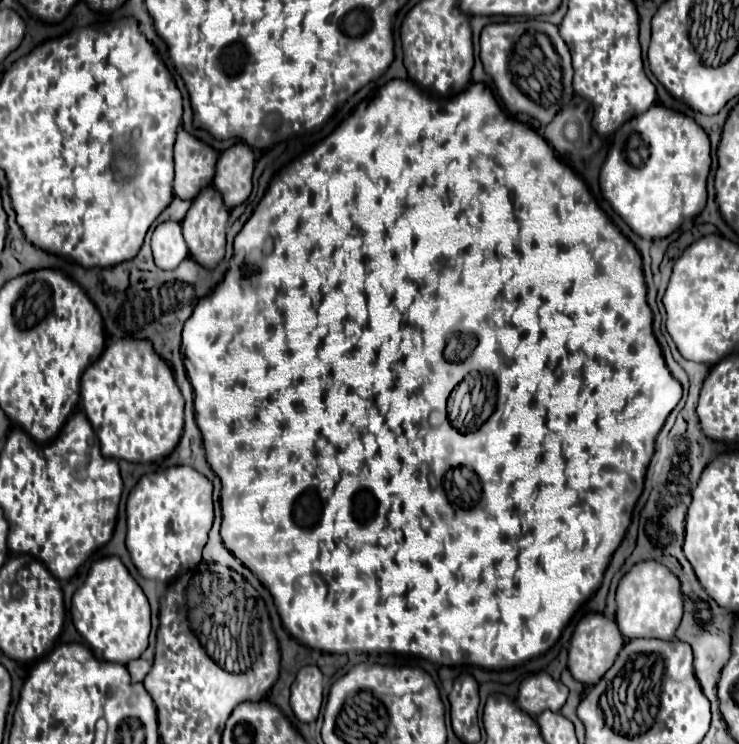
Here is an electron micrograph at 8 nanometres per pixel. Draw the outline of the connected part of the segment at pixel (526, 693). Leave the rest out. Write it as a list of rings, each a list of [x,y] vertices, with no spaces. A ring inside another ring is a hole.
[[[540,672],[540,674],[526,678],[520,684],[516,704],[534,718],[534,716],[542,714],[544,710],[560,712],[566,698],[568,698],[568,688],[562,682],[552,680],[550,674]]]

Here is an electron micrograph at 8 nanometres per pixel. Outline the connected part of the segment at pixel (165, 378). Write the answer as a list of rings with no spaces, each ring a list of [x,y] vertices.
[[[114,340],[106,346],[104,354],[84,372],[80,382],[82,406],[96,430],[100,440],[102,454],[106,458],[128,460],[128,462],[154,462],[158,458],[166,458],[176,448],[182,426],[184,426],[184,398],[176,380],[172,378],[170,366],[148,346],[148,342],[136,340]]]

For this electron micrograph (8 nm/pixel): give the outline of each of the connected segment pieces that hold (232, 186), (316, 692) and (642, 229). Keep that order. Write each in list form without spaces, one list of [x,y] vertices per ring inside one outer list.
[[[236,144],[220,154],[214,186],[220,190],[228,210],[240,206],[252,192],[254,154],[248,146]]]
[[[304,666],[292,688],[290,688],[290,704],[294,708],[294,714],[302,722],[316,722],[322,700],[324,700],[324,686],[322,686],[322,672],[318,666]]]
[[[654,104],[644,114],[626,122],[616,134],[608,158],[600,170],[602,196],[642,238],[658,240],[676,232],[686,220],[696,218],[706,206],[706,178],[710,172],[710,140],[708,134],[690,118],[662,104]]]

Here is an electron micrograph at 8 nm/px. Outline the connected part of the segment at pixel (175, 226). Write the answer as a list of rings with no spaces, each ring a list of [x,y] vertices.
[[[162,222],[156,226],[152,234],[152,252],[156,266],[162,270],[174,270],[188,256],[180,222]]]

